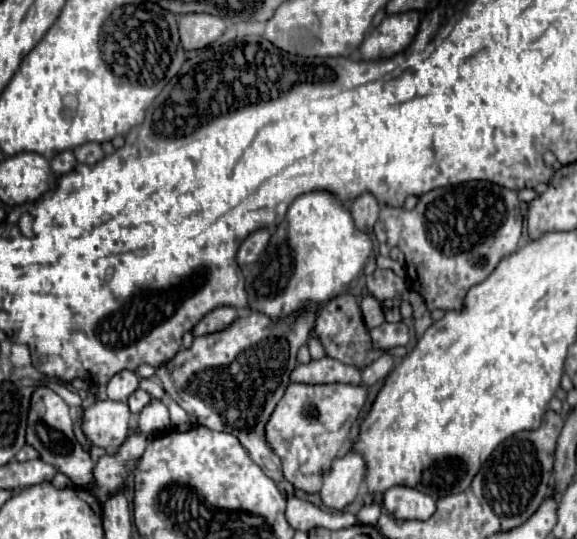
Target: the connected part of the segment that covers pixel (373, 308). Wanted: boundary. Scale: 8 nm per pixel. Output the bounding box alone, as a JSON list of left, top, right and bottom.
[362,297,384,329]

